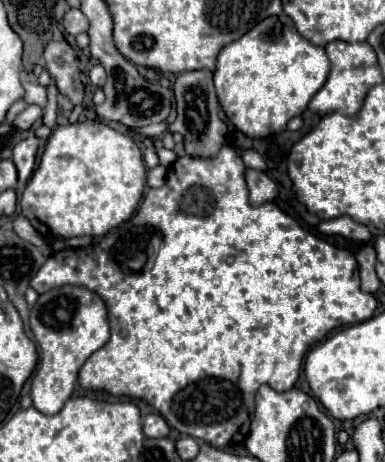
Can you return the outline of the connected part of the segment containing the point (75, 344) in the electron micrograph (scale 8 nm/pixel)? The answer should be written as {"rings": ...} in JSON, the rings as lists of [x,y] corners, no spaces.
{"rings":[[[66,284],[40,294],[34,308],[30,310],[30,328],[40,344],[40,364],[32,380],[30,396],[34,406],[42,414],[52,416],[60,412],[64,402],[72,396],[78,370],[82,368],[86,358],[108,342],[108,308],[96,292],[84,286]]]}

